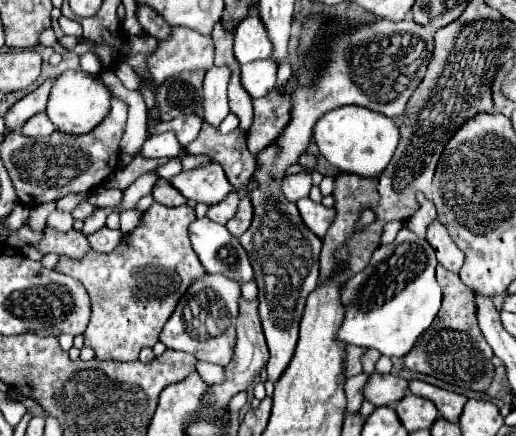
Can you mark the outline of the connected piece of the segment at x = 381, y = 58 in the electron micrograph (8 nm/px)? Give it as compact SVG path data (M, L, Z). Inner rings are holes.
M310 18L302 28L302 46L298 54L304 56L312 46L324 42L330 46L326 54L326 68L312 88L298 86L298 90L294 92L290 124L282 132L282 138L278 138L274 146L268 146L258 156L260 168L256 168L254 172L254 176L258 178L258 186L250 194L254 202L254 222L250 224L250 230L240 236L240 244L248 252L258 282L262 328L270 348L266 372L268 382L272 384L278 382L294 356L304 302L308 294L318 286L318 258L322 250L322 240L306 230L296 204L284 200L280 192L284 172L288 166L298 164L298 156L308 150L312 126L328 110L356 104L380 112L388 118L402 116L406 110L406 102L424 78L426 66L430 62L430 50L434 50L434 36L428 34L424 26L412 20L380 20L376 24L366 24L332 38L326 38L322 32L326 32L326 28L320 18Z

